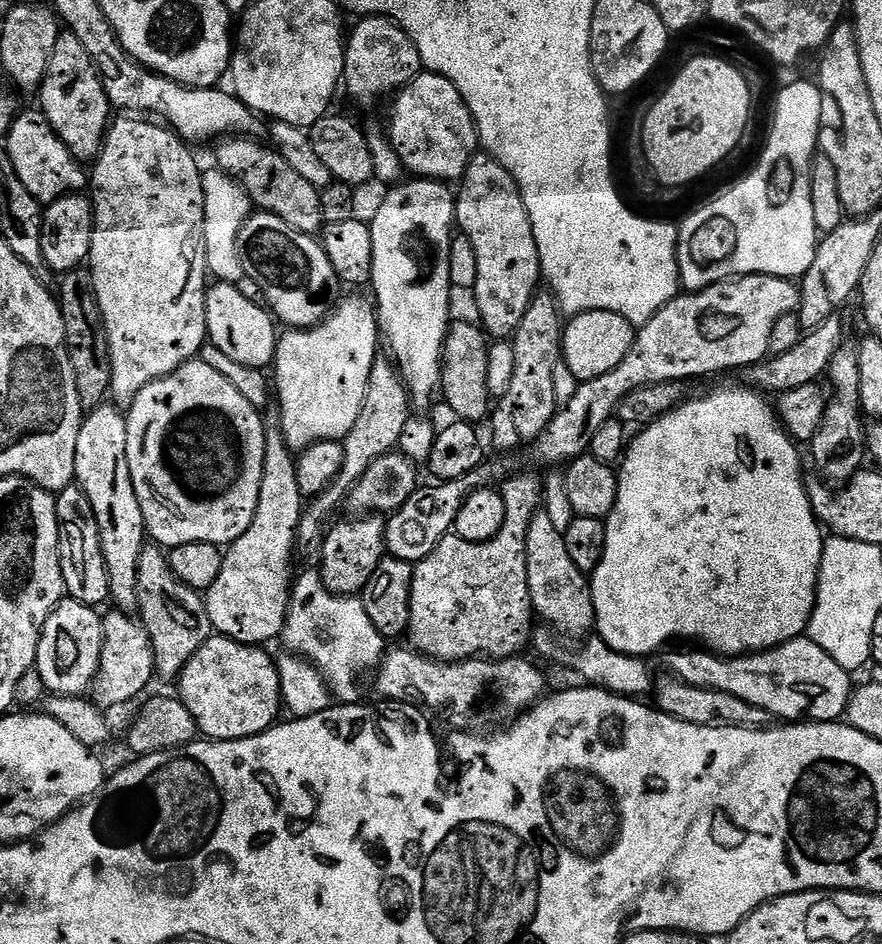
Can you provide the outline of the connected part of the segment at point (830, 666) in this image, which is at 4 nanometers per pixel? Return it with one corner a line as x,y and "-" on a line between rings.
807,635
779,644
777,648
738,656
727,657
708,650
699,651
678,657
671,671
694,686
734,694
734,698
742,698
742,702
750,702
750,706
766,710
769,717
776,719
777,716
780,719
777,721
839,721
848,711
854,691
853,677

